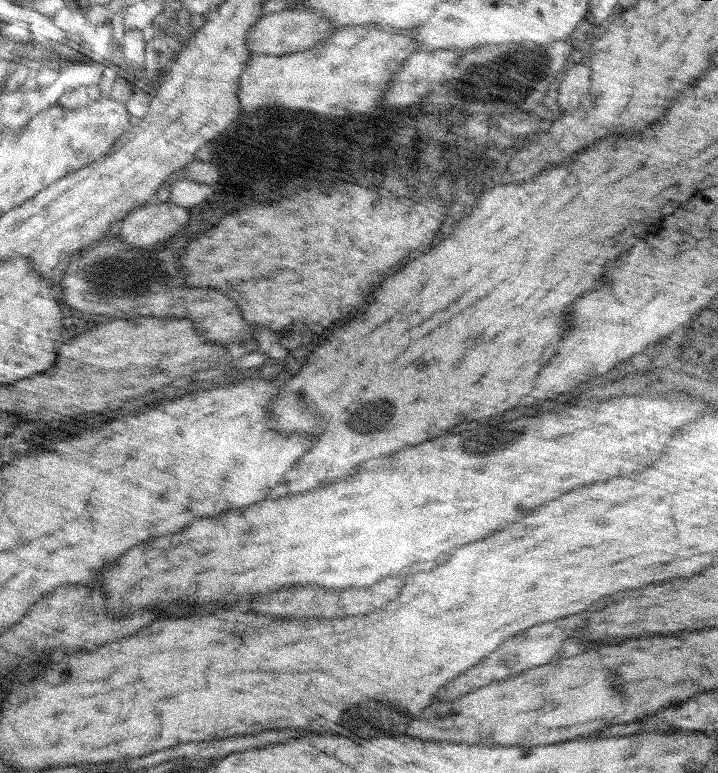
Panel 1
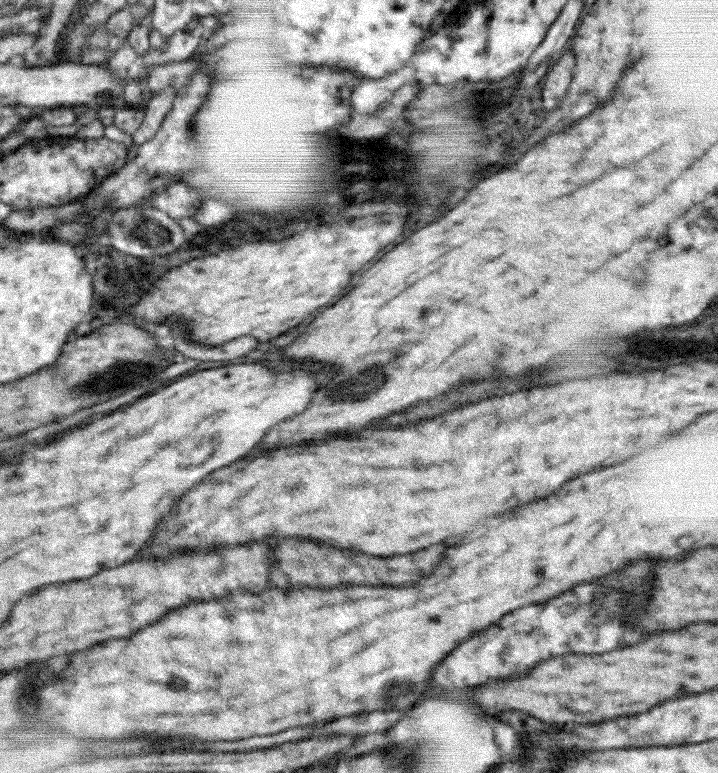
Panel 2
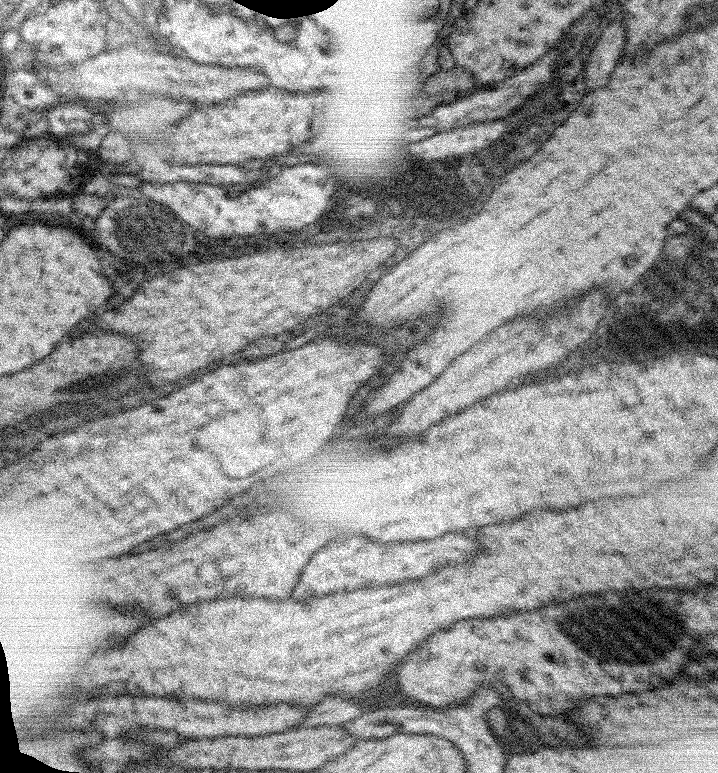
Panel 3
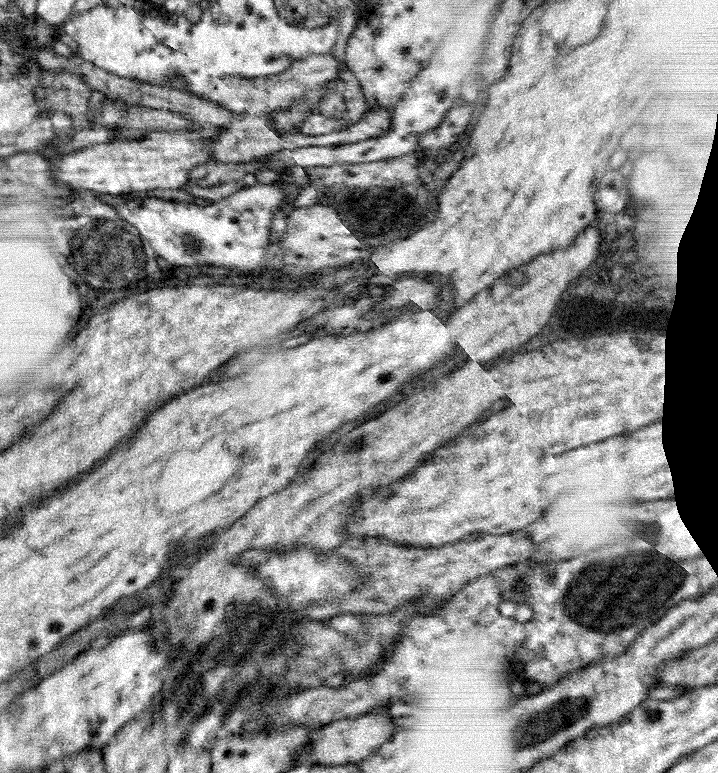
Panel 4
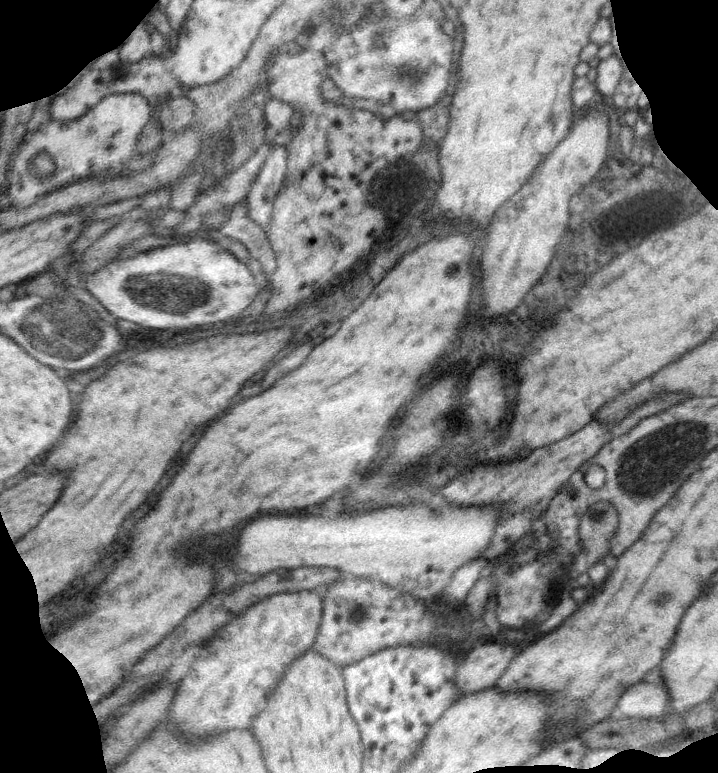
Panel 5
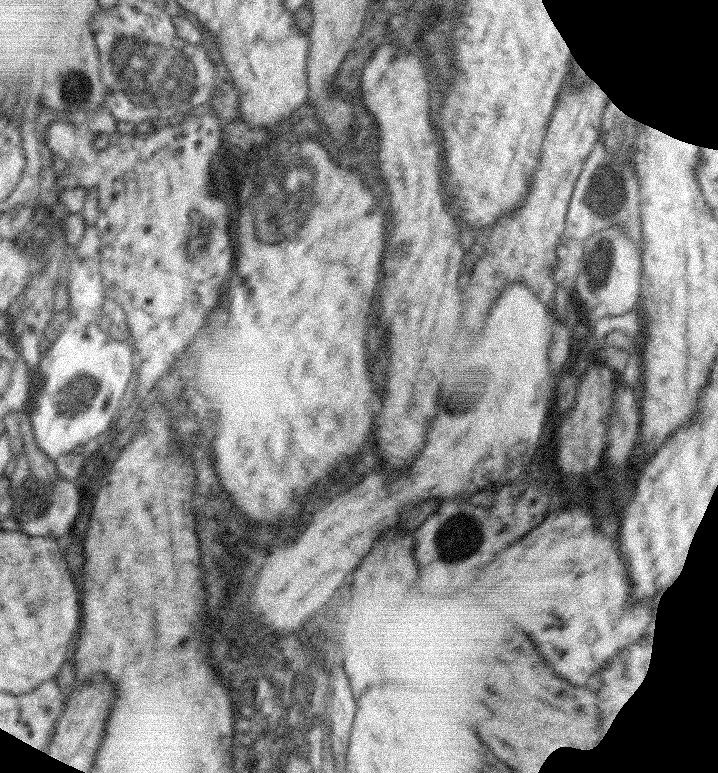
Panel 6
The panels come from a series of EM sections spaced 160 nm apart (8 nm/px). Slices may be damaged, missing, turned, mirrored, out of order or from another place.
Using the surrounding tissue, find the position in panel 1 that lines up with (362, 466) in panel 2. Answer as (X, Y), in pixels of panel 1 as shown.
(372, 494)

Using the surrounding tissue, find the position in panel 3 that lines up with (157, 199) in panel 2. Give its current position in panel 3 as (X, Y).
(166, 202)

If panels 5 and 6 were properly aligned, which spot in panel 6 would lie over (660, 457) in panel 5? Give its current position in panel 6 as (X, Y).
(614, 192)

